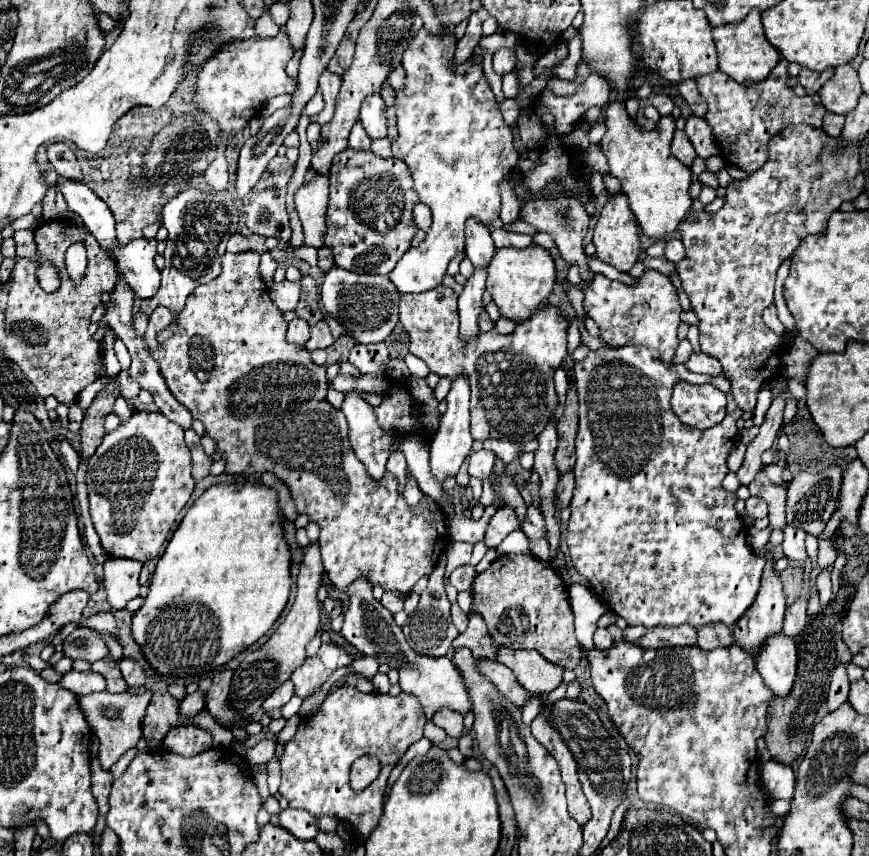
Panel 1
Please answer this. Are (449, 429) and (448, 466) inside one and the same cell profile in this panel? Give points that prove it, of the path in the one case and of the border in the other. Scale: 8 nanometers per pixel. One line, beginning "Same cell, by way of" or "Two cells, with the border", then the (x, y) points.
Same cell, by way of (444, 447)

